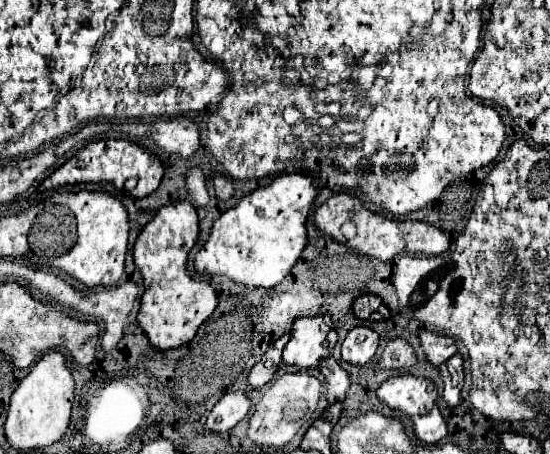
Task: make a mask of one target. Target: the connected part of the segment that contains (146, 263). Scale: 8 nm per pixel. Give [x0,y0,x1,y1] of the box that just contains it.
[134,201,218,349]

